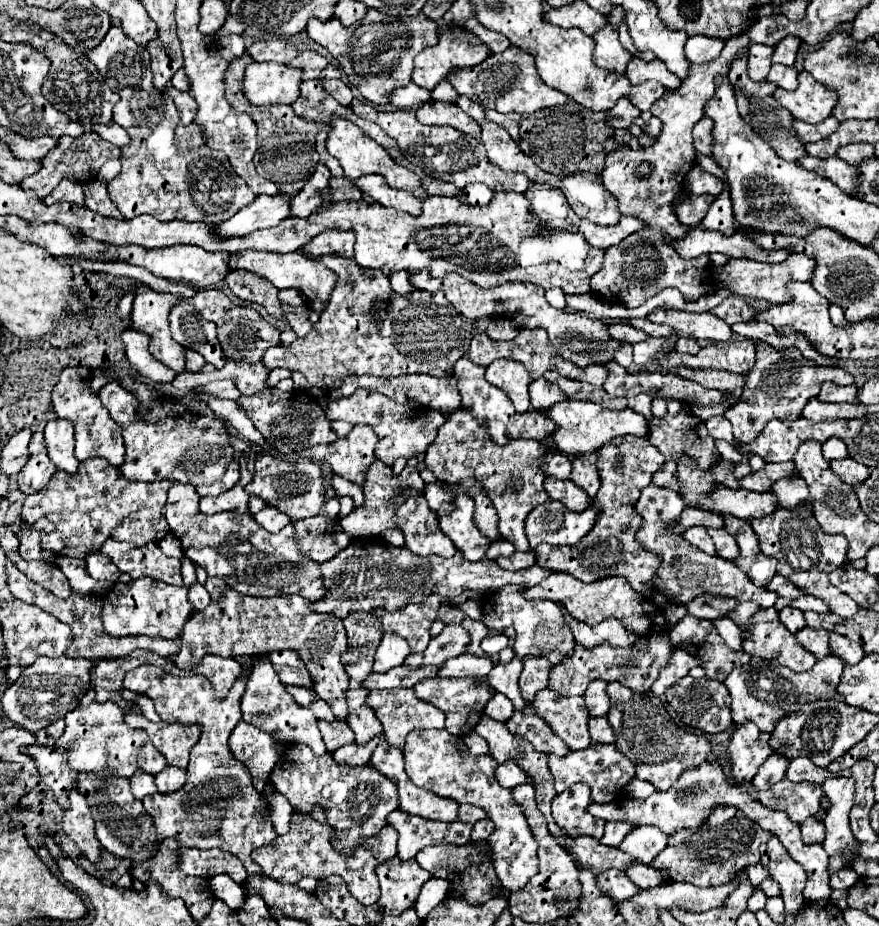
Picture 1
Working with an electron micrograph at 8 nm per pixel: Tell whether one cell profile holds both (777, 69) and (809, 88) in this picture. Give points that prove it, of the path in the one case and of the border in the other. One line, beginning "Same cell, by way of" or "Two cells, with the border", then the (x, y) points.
Two cells, with the border (779, 87), (784, 88), (784, 90), (796, 90), (796, 88), (799, 86), (799, 73)

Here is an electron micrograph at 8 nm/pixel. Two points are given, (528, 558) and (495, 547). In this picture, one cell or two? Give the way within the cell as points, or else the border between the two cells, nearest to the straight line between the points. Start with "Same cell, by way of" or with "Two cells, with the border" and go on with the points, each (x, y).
Two cells, with the border (496, 561), (498, 560), (498, 558), (501, 557), (510, 557), (512, 554), (515, 554), (515, 551)

